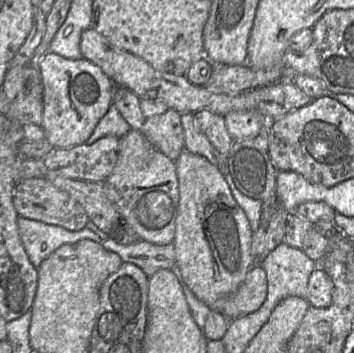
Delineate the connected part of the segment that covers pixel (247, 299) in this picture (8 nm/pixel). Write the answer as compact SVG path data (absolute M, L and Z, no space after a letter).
M254 265L239 288L234 293L221 297L211 306L211 309L233 320L256 311L264 302L266 295L265 270L260 265Z

